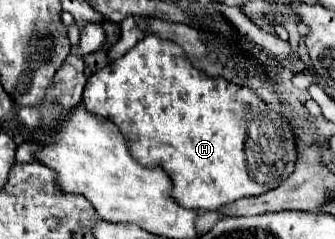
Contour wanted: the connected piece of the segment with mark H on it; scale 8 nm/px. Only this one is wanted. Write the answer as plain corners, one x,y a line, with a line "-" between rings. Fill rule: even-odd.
144,36
122,58
94,72
86,82
82,104
120,128
130,154
142,166
160,166
172,180
170,196
190,210
218,210
242,196
260,196
280,186
296,164
294,132
280,112
270,110
246,86
236,86
224,78
208,78
190,64
178,44
154,36

